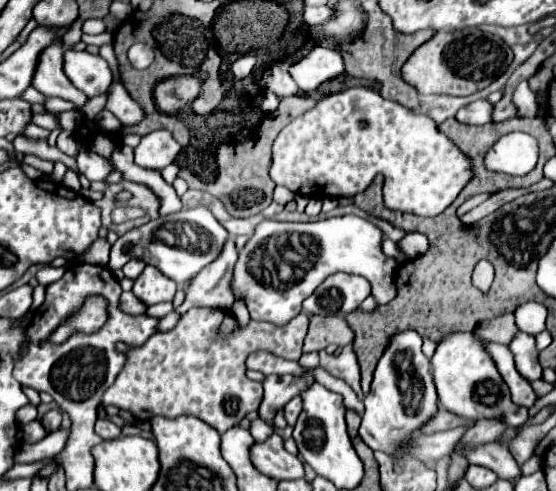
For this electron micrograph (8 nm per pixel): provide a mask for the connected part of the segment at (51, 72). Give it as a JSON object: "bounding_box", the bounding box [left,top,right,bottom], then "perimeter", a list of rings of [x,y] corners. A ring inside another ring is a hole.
{"bounding_box":[31,45,83,99],"perimeter":[[[49,45],[39,55],[31,85],[43,93],[45,97],[61,97],[61,99],[83,99],[83,93],[73,87],[73,83],[63,73],[63,47]]]}

